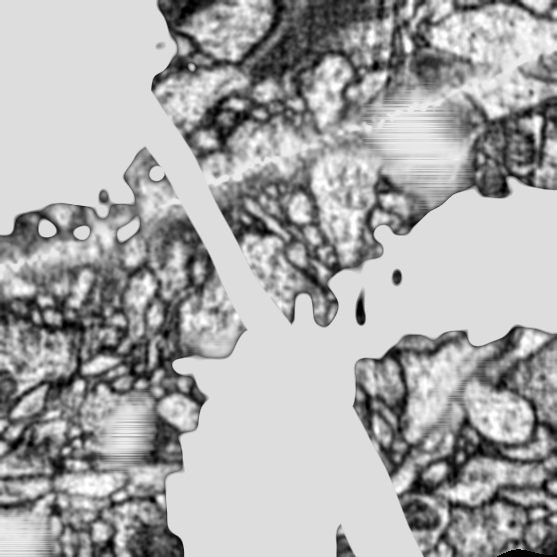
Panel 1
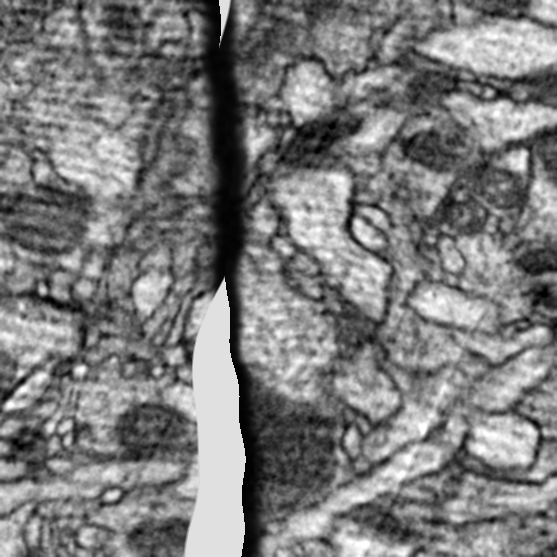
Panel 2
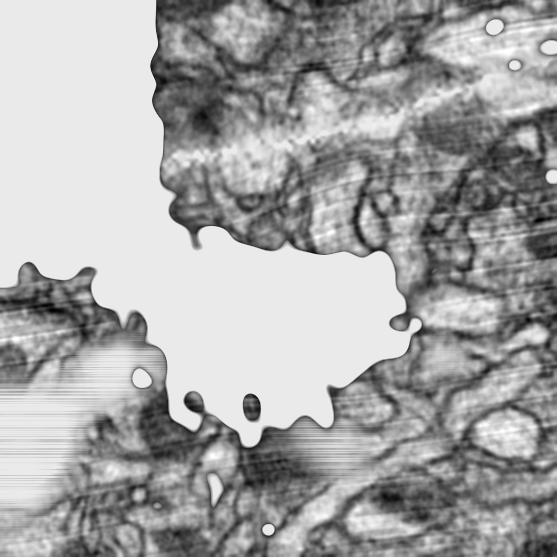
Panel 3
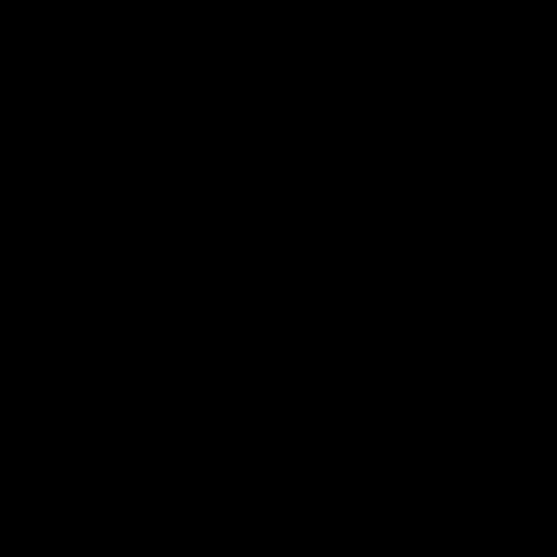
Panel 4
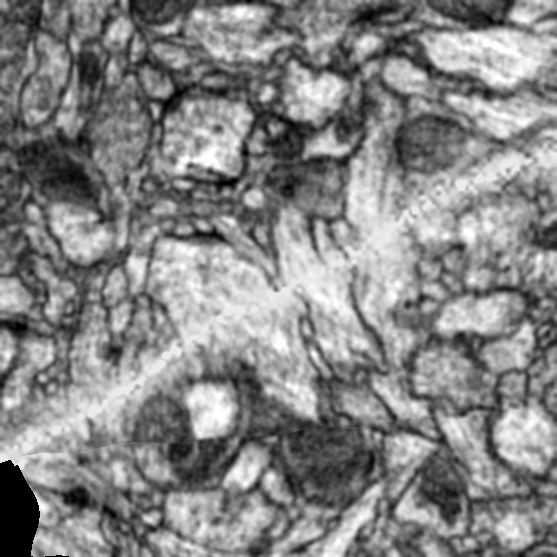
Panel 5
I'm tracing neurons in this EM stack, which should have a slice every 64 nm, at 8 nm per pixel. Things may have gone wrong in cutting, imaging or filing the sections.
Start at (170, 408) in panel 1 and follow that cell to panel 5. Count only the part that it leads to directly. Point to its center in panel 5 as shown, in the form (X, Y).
(215, 413)

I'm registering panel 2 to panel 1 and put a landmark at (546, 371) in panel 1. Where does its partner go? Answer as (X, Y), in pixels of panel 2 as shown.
(555, 393)

